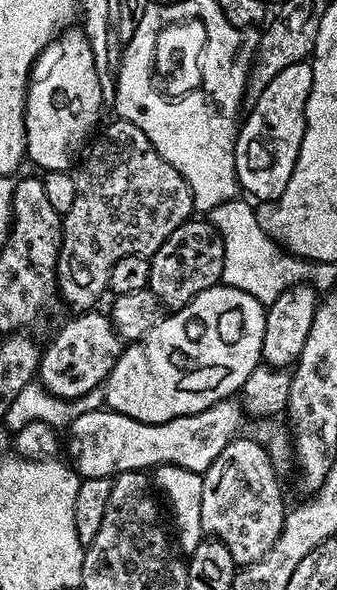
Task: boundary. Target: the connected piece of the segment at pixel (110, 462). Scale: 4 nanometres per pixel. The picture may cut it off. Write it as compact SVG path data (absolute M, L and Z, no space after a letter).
M226 399L198 413L183 415L167 423L143 423L131 415L117 413L108 407L92 409L79 415L67 426L69 457L77 476L111 477L127 471L156 470L158 465L178 465L187 471L204 475L213 459L227 444L225 429L237 430L243 418L240 400Z

